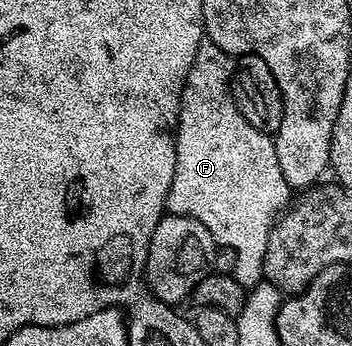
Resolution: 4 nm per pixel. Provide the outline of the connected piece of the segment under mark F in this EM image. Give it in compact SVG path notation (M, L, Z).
M199 55L188 71L182 88L182 101L178 105L174 139L176 167L172 187L166 196L166 209L173 216L191 217L204 223L221 248L234 252L232 276L242 286L253 287L263 280L262 260L270 238L270 226L283 206L291 200L292 189L279 173L273 140L265 132L252 128L240 115L230 94L231 76L231 70L226 70L224 62L206 55Z

